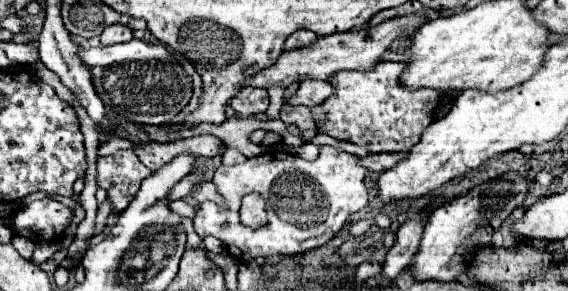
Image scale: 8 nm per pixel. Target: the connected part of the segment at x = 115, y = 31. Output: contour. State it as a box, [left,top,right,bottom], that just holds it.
[100,25,132,45]

